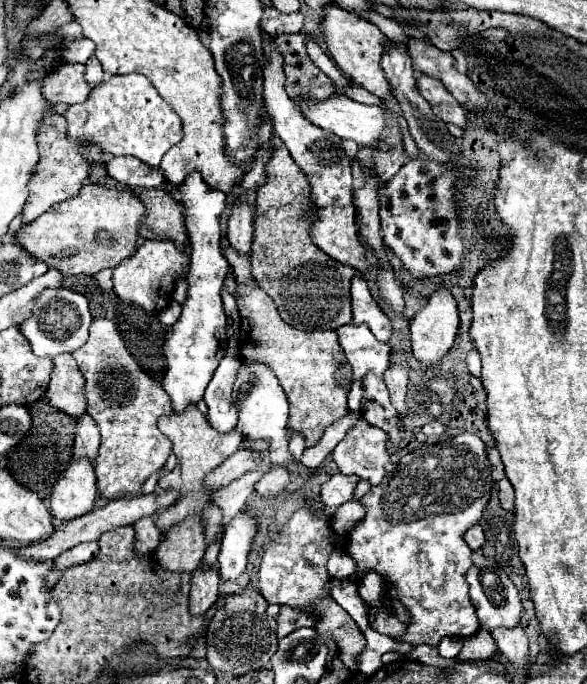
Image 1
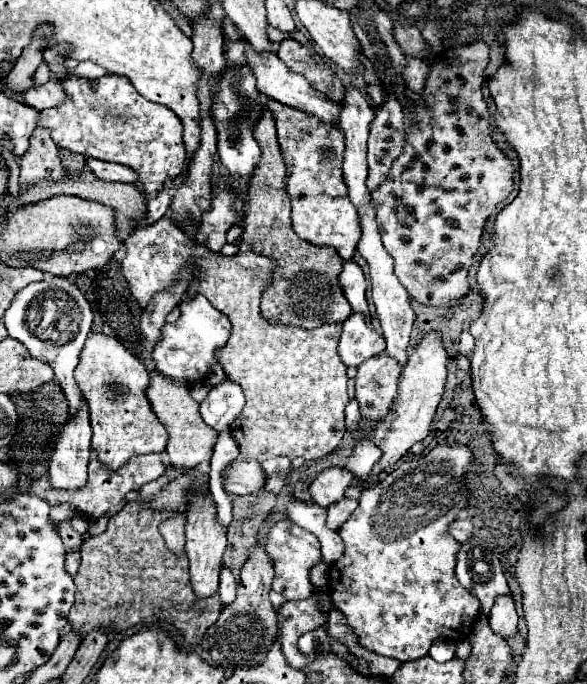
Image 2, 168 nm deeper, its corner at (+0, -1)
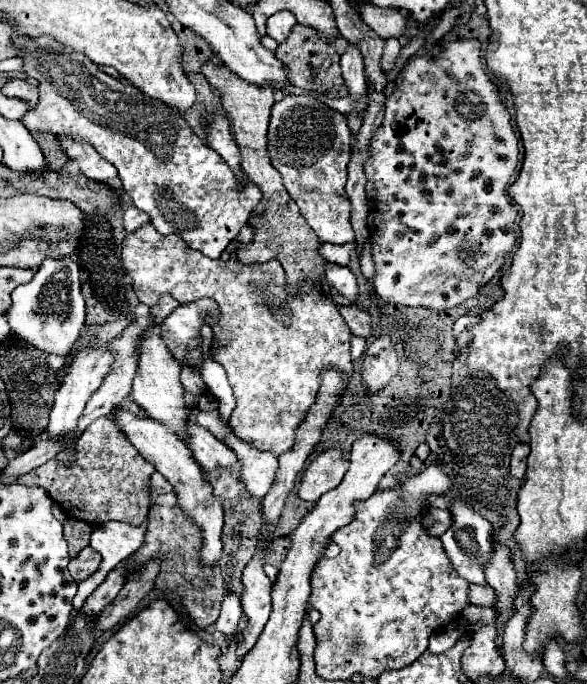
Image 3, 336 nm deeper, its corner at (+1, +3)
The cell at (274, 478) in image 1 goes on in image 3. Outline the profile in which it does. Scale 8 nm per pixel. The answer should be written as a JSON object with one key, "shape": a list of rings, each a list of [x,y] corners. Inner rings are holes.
{"shape":[[[189,424],[189,438],[185,440],[189,446],[195,462],[201,466],[201,470],[213,470],[217,466],[231,466],[235,464],[235,452],[219,442],[209,430],[201,428],[199,424]]]}

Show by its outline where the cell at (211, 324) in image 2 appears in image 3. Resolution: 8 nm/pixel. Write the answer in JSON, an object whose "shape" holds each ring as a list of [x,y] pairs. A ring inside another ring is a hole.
{"shape":[[[201,298],[193,304],[185,304],[185,306],[179,306],[173,314],[169,314],[161,328],[163,328],[163,338],[169,346],[169,350],[173,352],[173,356],[179,360],[179,362],[187,362],[185,360],[185,354],[187,354],[187,344],[191,338],[195,338],[203,324],[203,316],[217,316],[217,302],[209,300],[209,298]]]}

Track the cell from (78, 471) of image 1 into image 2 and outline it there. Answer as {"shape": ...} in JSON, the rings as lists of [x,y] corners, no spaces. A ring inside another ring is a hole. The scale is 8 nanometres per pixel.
{"shape":[[[84,406],[76,418],[70,418],[62,428],[50,458],[50,484],[58,490],[78,490],[88,482],[90,460],[90,420],[88,406]]]}

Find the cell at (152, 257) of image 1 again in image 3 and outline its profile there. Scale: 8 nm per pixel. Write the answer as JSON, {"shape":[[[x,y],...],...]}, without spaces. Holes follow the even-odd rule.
{"shape":[[[149,222],[125,238],[121,260],[127,276],[133,280],[133,288],[141,304],[153,306],[165,292],[173,294],[179,304],[189,304],[199,298],[213,298],[219,304],[221,316],[217,320],[209,318],[207,322],[213,335],[219,338],[213,358],[225,368],[229,384],[233,388],[233,396],[237,400],[237,408],[229,418],[229,426],[237,436],[241,436],[243,440],[251,440],[259,450],[279,456],[293,448],[297,426],[315,404],[315,396],[321,386],[319,376],[327,364],[337,366],[345,380],[351,378],[351,334],[337,306],[315,282],[301,282],[299,294],[289,298],[285,272],[277,260],[269,260],[263,264],[243,264],[235,256],[231,256],[231,260],[227,262],[221,258],[211,260],[201,252],[189,248],[189,244],[179,234],[163,236]]]}

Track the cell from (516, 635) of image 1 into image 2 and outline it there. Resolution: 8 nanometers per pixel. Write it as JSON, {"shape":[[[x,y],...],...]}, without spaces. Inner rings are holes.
{"shape":[[[512,596],[498,598],[490,612],[490,628],[500,636],[514,636],[518,632],[518,614]]]}

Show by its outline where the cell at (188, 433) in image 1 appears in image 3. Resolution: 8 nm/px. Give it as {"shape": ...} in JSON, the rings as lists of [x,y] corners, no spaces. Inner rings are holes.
{"shape":[[[157,320],[147,332],[143,332],[139,342],[139,364],[137,374],[133,378],[133,400],[147,412],[147,416],[155,418],[163,426],[171,428],[179,438],[185,438],[187,426],[189,426],[189,412],[183,402],[183,386],[179,382],[181,364],[169,354],[169,348],[165,346],[165,340],[161,338],[161,322]]]}

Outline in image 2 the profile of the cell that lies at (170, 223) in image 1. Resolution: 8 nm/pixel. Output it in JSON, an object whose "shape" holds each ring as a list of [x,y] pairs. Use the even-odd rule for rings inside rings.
{"shape":[[[84,172],[80,176],[66,176],[62,178],[60,182],[50,182],[50,180],[40,180],[34,188],[28,188],[24,192],[20,192],[20,198],[14,200],[12,196],[8,196],[6,200],[6,206],[14,206],[14,204],[34,204],[34,202],[40,202],[40,200],[46,200],[50,196],[58,196],[58,194],[70,194],[70,196],[80,196],[80,198],[88,198],[88,200],[96,200],[100,204],[106,204],[106,206],[112,206],[118,214],[116,214],[116,224],[118,224],[118,230],[124,230],[124,232],[132,232],[136,230],[138,226],[142,226],[146,222],[146,196],[142,194],[142,190],[134,184],[120,184],[120,182],[108,182],[108,180],[100,180],[100,178],[94,178],[94,174],[90,172]]]}

